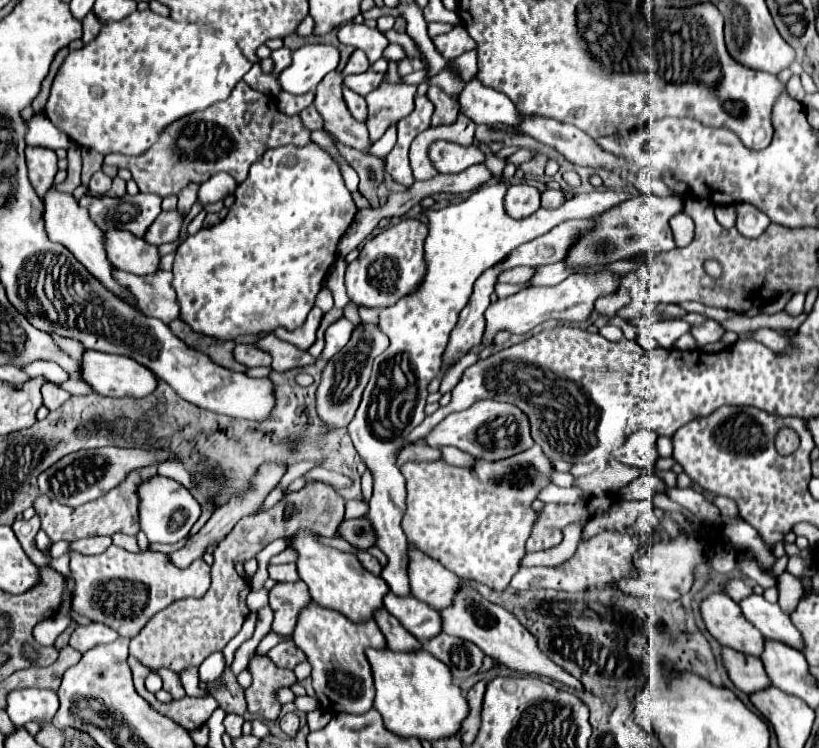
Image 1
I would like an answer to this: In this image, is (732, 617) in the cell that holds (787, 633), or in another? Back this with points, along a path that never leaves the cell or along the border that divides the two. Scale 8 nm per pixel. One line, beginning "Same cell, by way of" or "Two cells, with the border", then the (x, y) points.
Two cells, with the border (738, 602), (745, 619), (761, 631), (764, 638)

